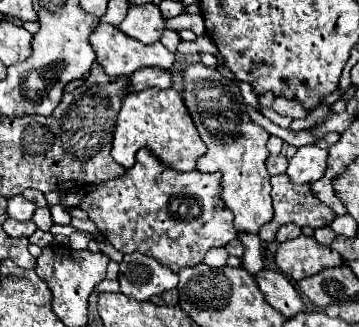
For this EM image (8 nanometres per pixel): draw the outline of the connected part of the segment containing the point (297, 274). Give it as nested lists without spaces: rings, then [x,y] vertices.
[[[299,236],[279,244],[275,252],[275,264],[281,274],[299,282],[325,268],[341,266],[341,256],[333,248],[321,246],[315,238]]]

